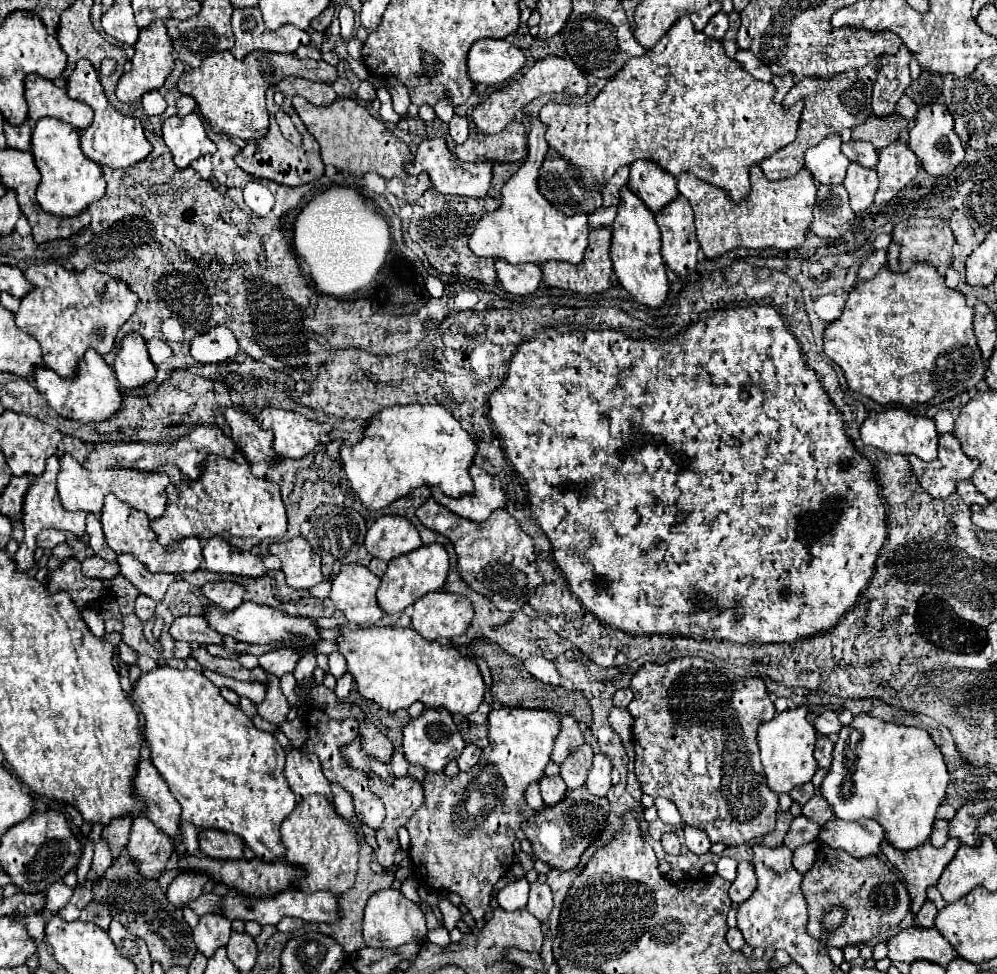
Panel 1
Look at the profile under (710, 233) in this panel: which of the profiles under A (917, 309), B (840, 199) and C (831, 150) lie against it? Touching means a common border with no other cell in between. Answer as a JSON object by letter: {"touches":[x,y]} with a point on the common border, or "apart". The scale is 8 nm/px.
{"A":"apart","B":{"touches":[813,207]},"C":{"touches":[811,174]}}

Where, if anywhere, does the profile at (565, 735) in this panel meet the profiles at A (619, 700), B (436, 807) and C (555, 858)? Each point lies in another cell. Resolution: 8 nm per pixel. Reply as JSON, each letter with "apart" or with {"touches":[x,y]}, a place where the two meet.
{"A":"apart","B":{"touches":[556,737]},"C":"apart"}

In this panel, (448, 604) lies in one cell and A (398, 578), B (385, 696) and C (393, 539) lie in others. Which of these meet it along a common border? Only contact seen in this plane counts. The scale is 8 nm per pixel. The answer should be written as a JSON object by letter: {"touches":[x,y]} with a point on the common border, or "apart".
{"A":{"touches":[427,593]},"B":{"touches":[424,637]},"C":"apart"}

